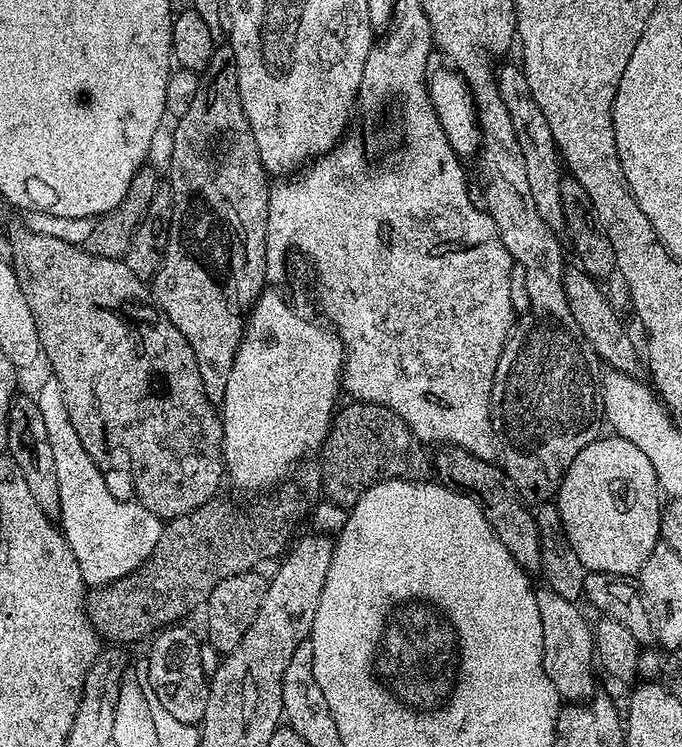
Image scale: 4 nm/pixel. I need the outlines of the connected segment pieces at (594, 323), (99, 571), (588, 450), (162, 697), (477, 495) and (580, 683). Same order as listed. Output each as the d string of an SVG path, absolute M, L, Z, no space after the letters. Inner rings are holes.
M568 266L564 269L564 289L566 298L570 302L570 312L574 314L574 322L578 322L578 330L590 342L592 349L596 351L596 356L611 371L624 372L627 376L639 377L642 372L642 356L636 353L636 344L632 341L630 333L624 329L624 324L620 321L620 316L616 313L616 308L600 293L601 285L592 277L584 273L584 269L579 266Z
M54 378L41 386L35 393L38 410L42 410L42 419L46 426L46 435L50 437L50 451L54 453L54 470L58 470L58 498L60 499L59 527L62 529L70 550L74 550L74 558L78 562L78 570L82 574L85 585L107 586L116 580L126 578L129 569L136 565L144 565L150 558L154 546L158 546L158 538L165 530L159 516L146 510L138 502L123 504L112 497L108 484L104 481L105 473L93 462L90 454L86 454L86 446L82 446L74 425L70 423L70 410L66 410L66 398L62 398L62 386Z
M615 434L601 435L599 440L590 442L570 462L560 490L555 497L554 505L558 511L558 518L568 535L570 546L574 546L574 554L582 558L588 572L605 572L606 574L635 577L640 568L650 558L650 550L661 539L660 521L662 519L662 489L656 475L654 466L650 466L650 458L638 450L638 446L626 442L626 438Z
M188 626L165 627L151 641L152 649L148 652L148 680L147 687L154 693L155 697L162 704L163 709L176 718L178 722L184 722L192 725L199 725L206 714L206 698L208 697L209 677L204 676L204 664L200 661L200 644L196 641L196 636L191 632Z
M451 446L441 447L437 452L440 453L437 456L435 453L434 456L434 472L439 483L471 496L483 508L488 525L494 530L498 542L502 542L502 546L510 550L514 562L518 562L518 566L529 574L539 573L542 550L536 525L537 517L532 516L533 509L525 504L520 491L499 463L483 460L466 450Z
M547 588L536 591L539 618L542 621L543 669L554 682L561 699L569 703L581 703L591 699L596 671L595 635L591 623L586 622L575 601L562 598Z

